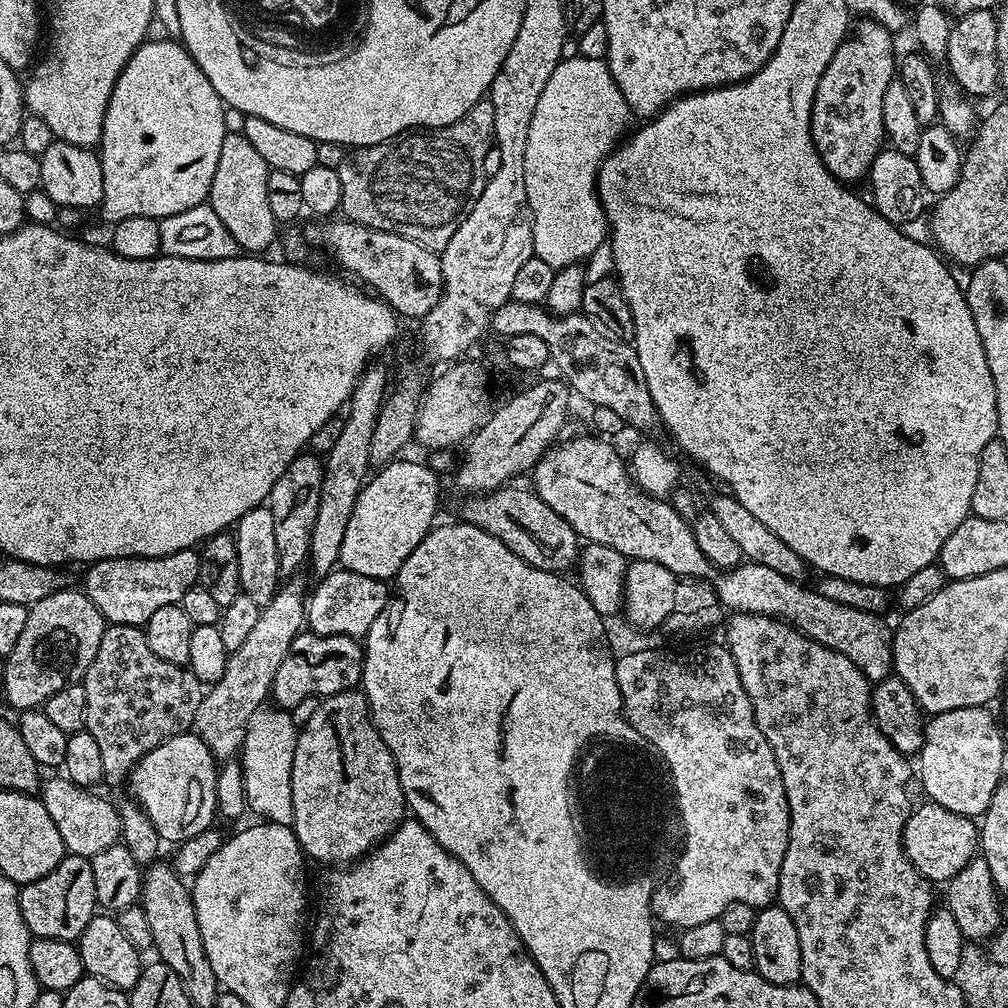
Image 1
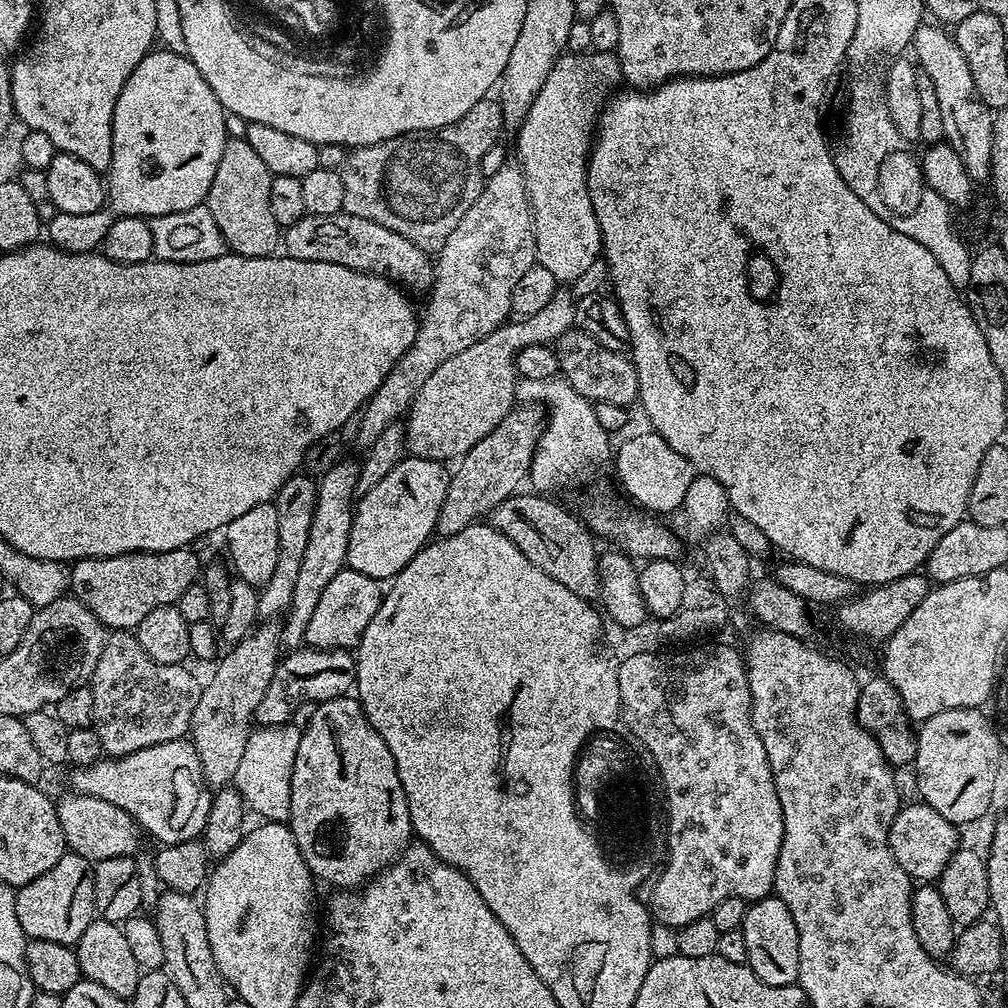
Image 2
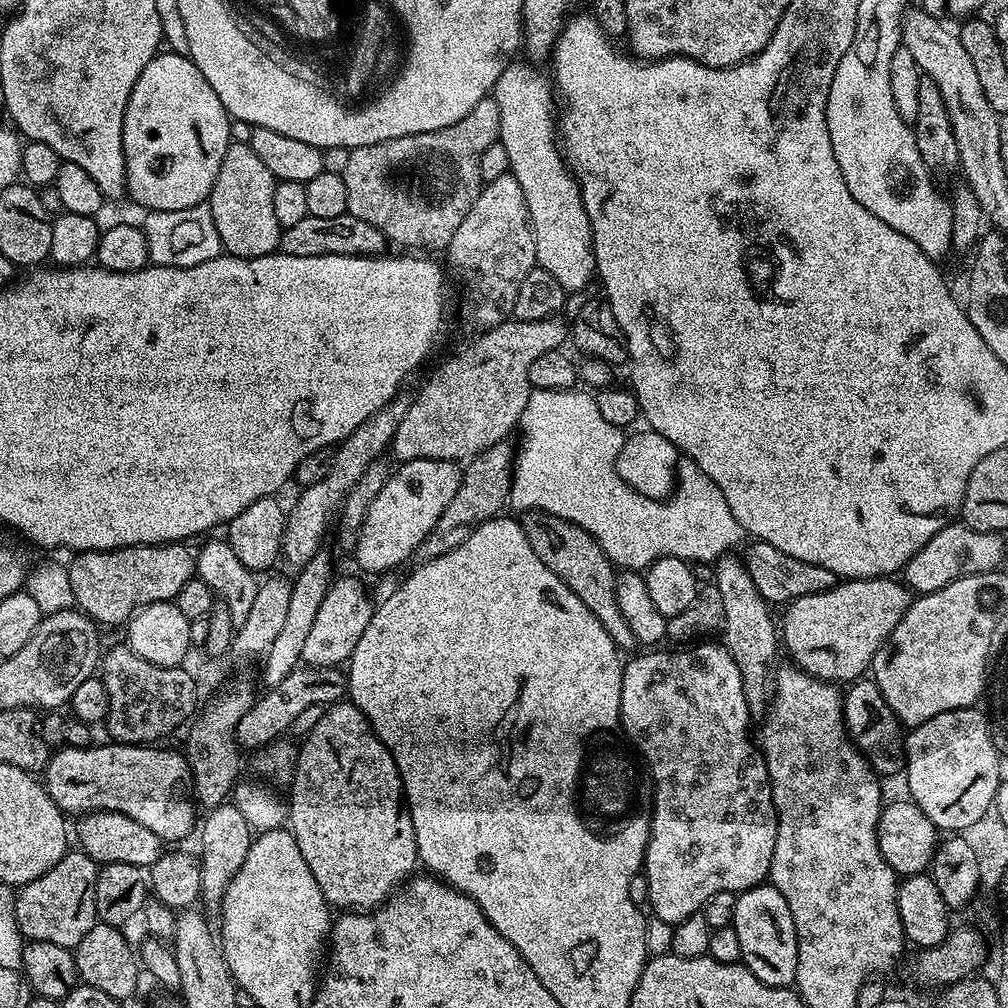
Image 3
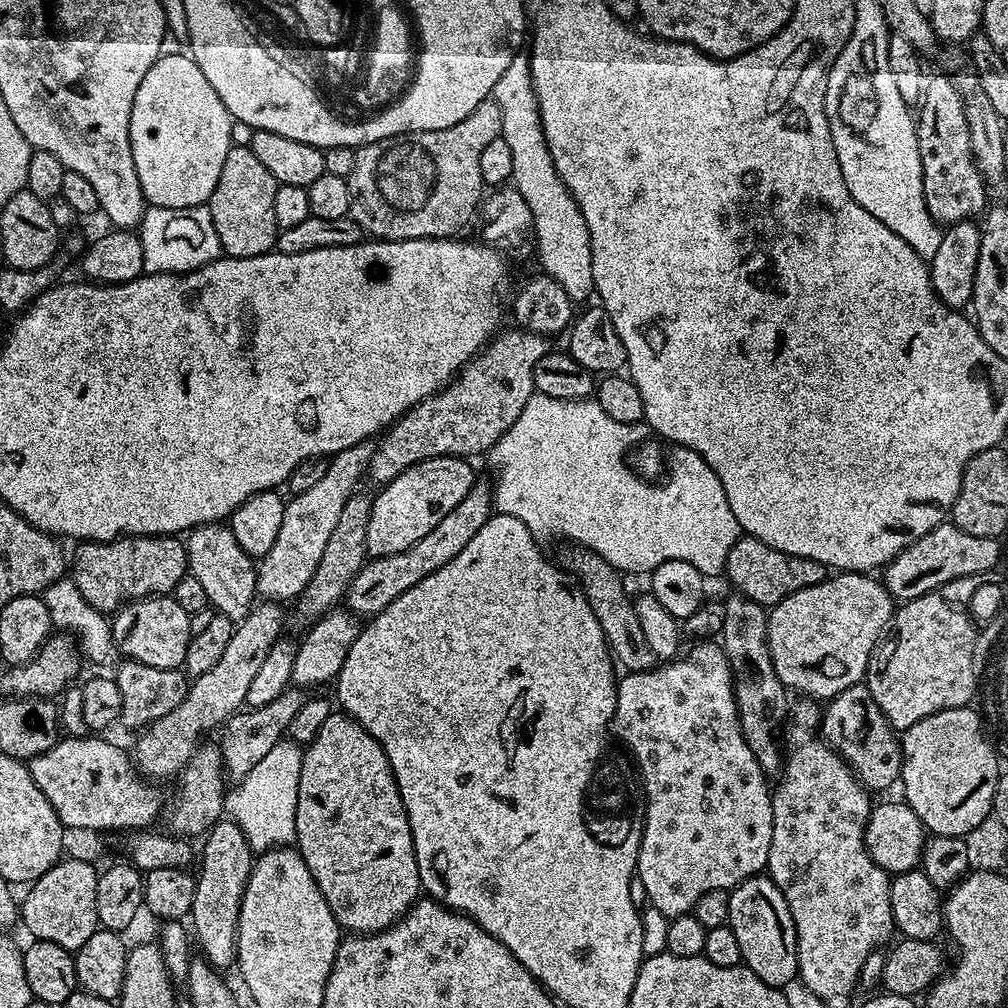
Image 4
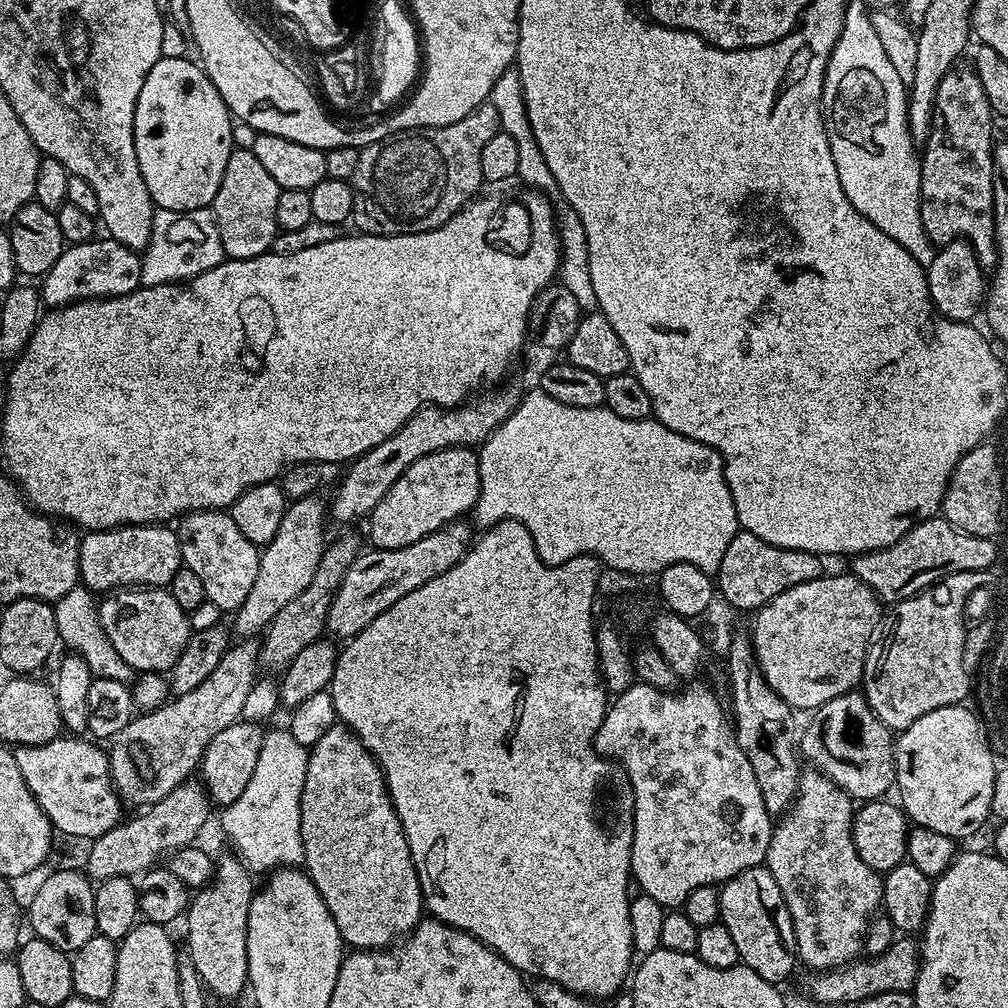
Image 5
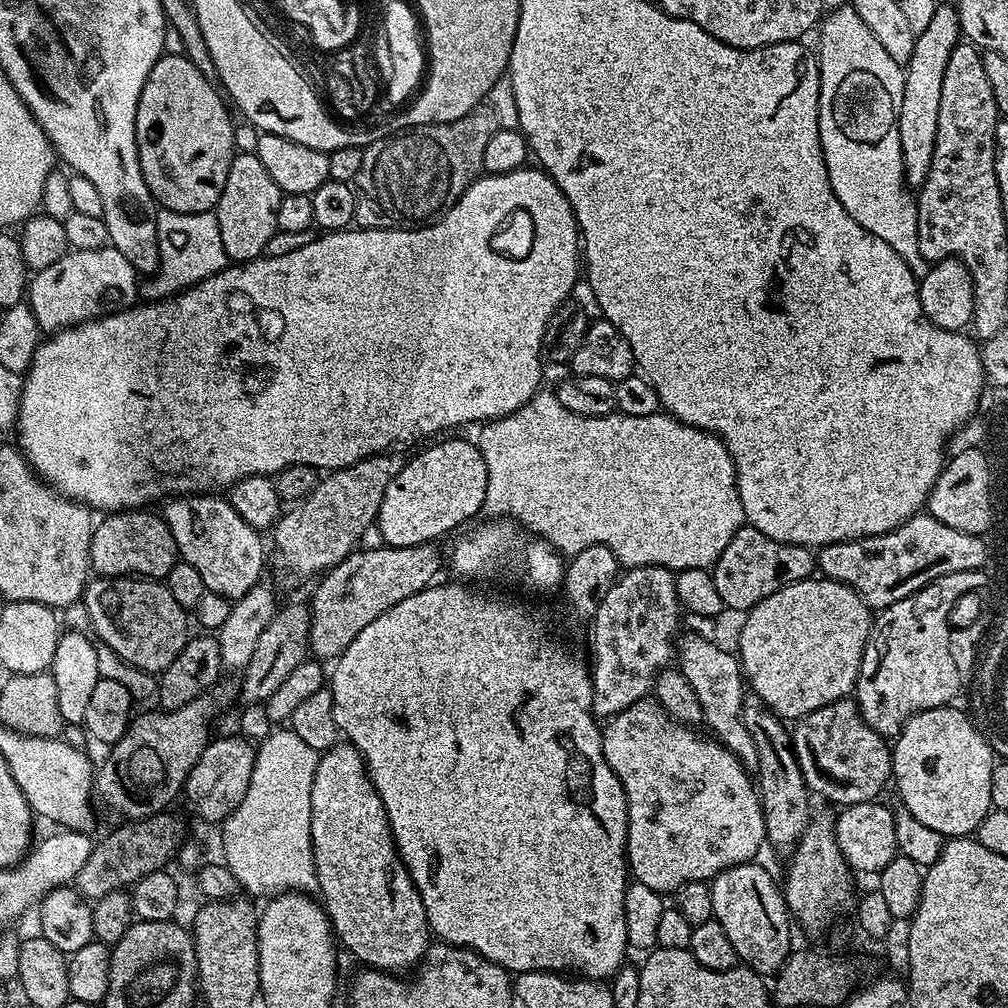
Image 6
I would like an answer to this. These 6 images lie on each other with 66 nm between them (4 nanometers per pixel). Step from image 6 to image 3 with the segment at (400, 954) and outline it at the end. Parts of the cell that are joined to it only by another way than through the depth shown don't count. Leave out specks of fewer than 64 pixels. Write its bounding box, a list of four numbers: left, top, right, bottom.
[286,702,418,912]

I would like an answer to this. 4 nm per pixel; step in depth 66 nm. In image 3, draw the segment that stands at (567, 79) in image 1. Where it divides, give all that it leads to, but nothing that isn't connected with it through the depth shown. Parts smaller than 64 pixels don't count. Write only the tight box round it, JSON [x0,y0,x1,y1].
[491,62,596,293]

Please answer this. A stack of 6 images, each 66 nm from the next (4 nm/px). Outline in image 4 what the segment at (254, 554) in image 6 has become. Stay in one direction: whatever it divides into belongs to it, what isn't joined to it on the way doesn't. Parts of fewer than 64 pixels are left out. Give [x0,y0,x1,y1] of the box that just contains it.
[186,522,257,622]

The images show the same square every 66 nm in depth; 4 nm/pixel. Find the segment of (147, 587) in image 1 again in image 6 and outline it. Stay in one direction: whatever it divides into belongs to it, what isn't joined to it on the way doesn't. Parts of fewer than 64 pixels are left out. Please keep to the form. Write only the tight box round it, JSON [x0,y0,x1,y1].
[90,510,178,578]

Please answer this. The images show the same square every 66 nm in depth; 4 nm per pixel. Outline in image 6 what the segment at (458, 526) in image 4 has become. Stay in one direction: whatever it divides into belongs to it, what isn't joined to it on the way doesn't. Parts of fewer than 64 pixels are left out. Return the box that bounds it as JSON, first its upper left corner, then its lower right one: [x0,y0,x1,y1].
[308,543,440,662]

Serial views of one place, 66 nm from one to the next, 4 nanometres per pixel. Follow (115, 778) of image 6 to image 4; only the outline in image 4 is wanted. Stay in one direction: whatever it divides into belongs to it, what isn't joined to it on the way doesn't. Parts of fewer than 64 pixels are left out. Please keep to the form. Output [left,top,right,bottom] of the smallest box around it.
[130,602,284,782]

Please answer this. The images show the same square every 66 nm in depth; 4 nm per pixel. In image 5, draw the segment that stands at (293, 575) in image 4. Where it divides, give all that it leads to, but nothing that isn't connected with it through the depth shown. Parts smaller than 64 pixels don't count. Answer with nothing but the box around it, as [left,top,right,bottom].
[234,494,326,637]

